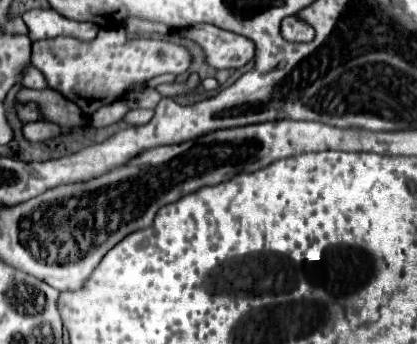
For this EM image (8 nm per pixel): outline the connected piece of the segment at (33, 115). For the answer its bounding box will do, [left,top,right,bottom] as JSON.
[17,103,41,123]

